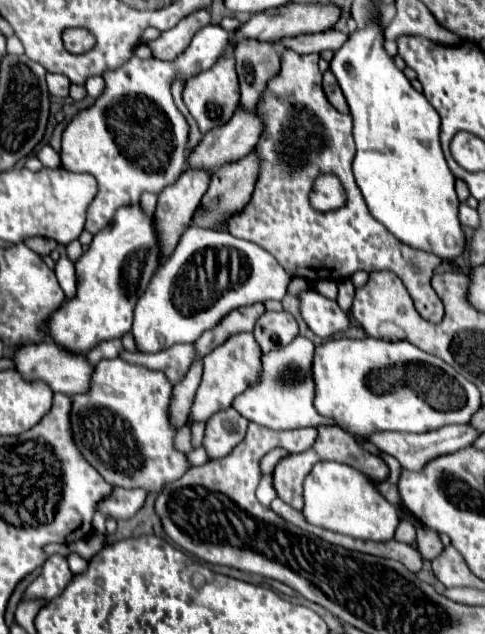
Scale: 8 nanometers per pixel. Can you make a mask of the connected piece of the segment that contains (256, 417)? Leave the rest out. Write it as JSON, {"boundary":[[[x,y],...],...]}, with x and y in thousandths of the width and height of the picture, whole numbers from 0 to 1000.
{"boundary":[[[631,530],[606,533],[590,549],[553,555],[540,562],[540,599],[532,609],[511,612],[507,618],[482,628],[482,644],[515,666],[561,678],[606,678],[627,672],[660,672],[660,669],[689,669],[685,662],[660,656],[647,647],[647,603],[643,603],[643,562],[647,543]]]}

